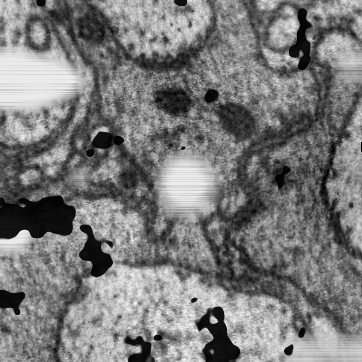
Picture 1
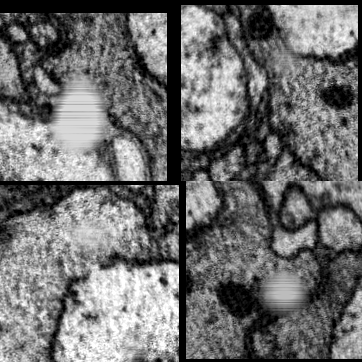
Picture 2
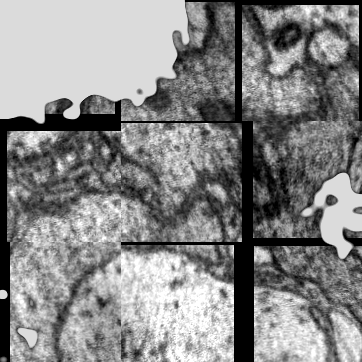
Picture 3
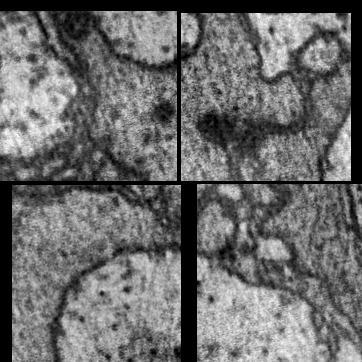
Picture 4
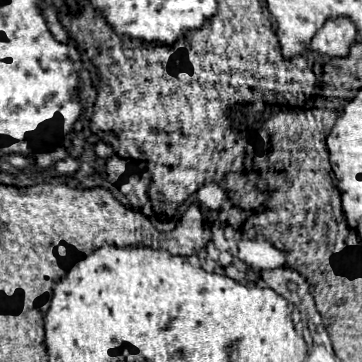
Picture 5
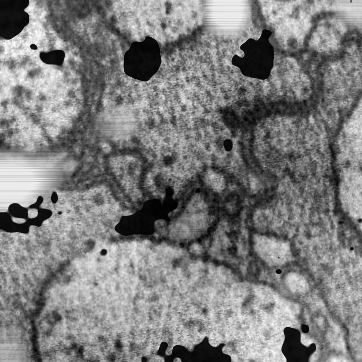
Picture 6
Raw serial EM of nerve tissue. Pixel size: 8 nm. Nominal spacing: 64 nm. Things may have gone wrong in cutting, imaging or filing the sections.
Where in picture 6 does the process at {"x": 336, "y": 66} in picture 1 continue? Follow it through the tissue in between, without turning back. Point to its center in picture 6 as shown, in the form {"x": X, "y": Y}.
{"x": 331, "y": 32}

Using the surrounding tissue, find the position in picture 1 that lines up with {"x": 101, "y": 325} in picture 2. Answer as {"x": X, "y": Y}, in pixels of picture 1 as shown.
{"x": 95, "y": 316}

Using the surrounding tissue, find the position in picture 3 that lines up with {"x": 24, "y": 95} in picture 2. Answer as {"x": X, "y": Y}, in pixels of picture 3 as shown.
{"x": 218, "y": 261}

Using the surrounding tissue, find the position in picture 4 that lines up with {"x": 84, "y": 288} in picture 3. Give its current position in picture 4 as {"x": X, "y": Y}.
{"x": 79, "y": 293}

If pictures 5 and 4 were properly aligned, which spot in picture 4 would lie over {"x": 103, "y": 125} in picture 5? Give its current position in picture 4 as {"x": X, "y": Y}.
{"x": 100, "y": 133}

